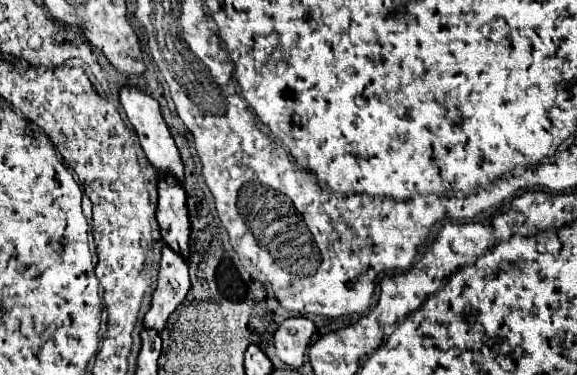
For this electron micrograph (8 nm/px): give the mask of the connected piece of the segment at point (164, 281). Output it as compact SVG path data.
M162 246L162 260L158 270L158 284L152 292L150 310L144 316L144 328L162 330L166 318L176 310L190 290L190 278L186 262L170 246Z

